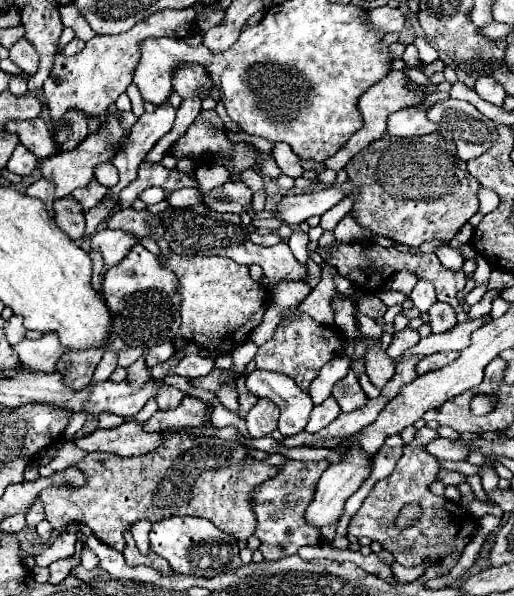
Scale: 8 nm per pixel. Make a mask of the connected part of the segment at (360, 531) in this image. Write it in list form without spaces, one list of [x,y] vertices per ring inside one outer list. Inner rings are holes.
[[[427,426],[417,430],[415,440],[405,446],[405,454],[399,460],[393,474],[379,480],[371,488],[367,500],[363,500],[363,508],[359,508],[357,512],[357,520],[349,522],[349,534],[357,538],[367,536],[371,540],[377,540],[385,550],[393,552],[395,560],[403,566],[419,566],[425,562],[441,564],[443,558],[449,556],[453,550],[463,550],[477,532],[477,522],[467,510],[463,510],[455,502],[449,502],[447,498],[435,496],[429,490],[429,486],[437,480],[439,472],[445,470],[441,466],[441,460],[431,456],[425,450],[425,446],[435,438],[439,438],[437,430],[431,430]],[[409,502],[417,502],[423,506],[423,518],[407,530],[393,528],[395,518],[399,516],[399,510],[403,508],[403,504],[409,504]]]

